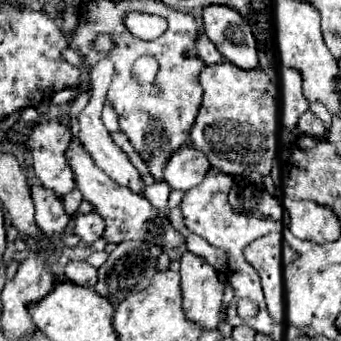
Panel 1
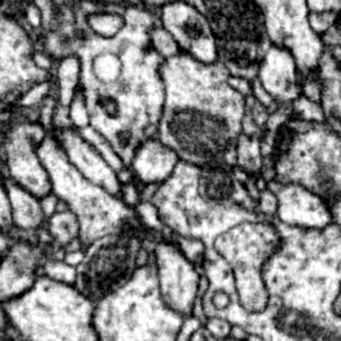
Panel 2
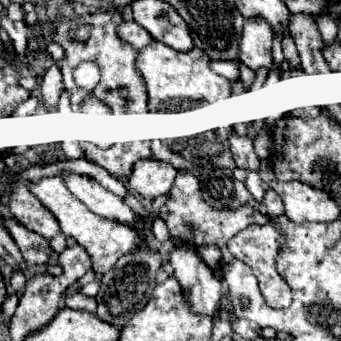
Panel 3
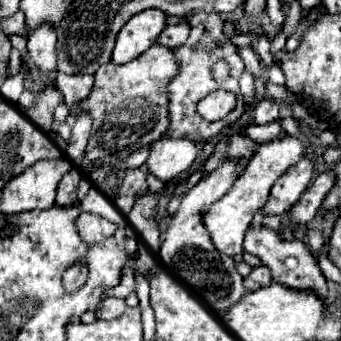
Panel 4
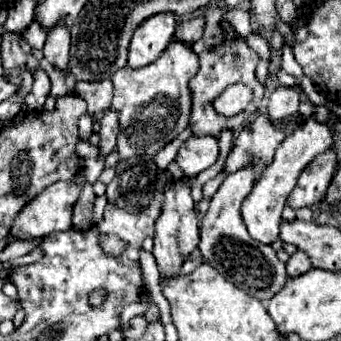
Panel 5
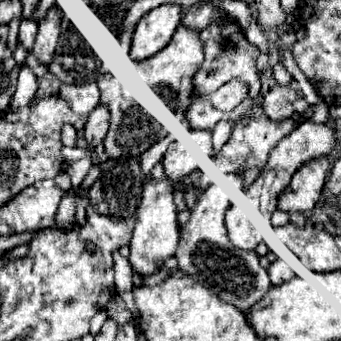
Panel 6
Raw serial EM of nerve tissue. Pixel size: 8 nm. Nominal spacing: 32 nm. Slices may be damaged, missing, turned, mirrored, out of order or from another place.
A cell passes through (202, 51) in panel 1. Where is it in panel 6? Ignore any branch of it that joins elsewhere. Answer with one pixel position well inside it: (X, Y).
(199, 18)

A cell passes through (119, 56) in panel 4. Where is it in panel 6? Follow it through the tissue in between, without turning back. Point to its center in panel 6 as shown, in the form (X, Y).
(155, 30)

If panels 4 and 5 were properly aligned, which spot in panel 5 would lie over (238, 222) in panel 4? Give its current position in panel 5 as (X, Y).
(271, 212)

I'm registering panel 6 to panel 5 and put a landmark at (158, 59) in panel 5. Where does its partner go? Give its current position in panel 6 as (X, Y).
(162, 49)

